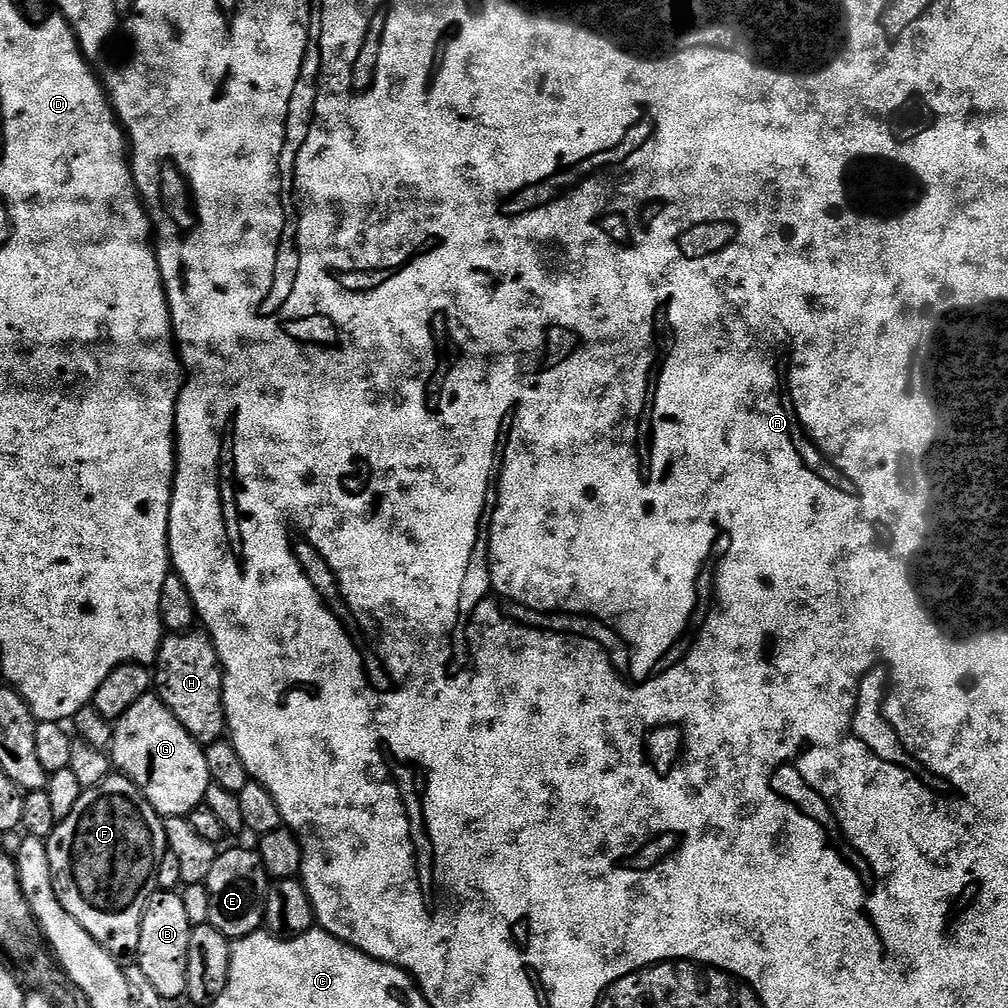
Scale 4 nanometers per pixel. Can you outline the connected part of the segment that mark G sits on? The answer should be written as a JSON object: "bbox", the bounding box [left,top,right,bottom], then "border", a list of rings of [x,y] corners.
{"bbox":[110,694,212,817],"border":[[[149,694],[138,702],[134,702],[134,706],[126,710],[124,717],[115,721],[114,729],[110,745],[110,759],[115,771],[127,780],[133,780],[136,783],[138,790],[146,798],[146,802],[150,802],[150,806],[160,817],[188,817],[195,808],[204,804],[204,796],[208,793],[209,784],[212,783],[210,770],[206,766],[204,748],[187,732],[182,722],[174,718],[172,711],[160,701],[159,696]]]}

